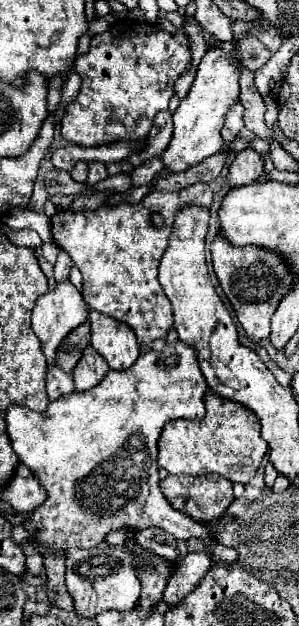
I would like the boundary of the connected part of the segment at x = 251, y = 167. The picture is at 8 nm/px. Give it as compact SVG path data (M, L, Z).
M246 148L246 150L238 152L238 156L232 160L226 180L230 186L244 186L252 184L262 174L264 174L262 156L256 150Z

